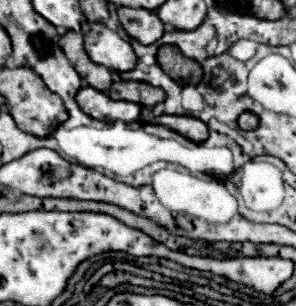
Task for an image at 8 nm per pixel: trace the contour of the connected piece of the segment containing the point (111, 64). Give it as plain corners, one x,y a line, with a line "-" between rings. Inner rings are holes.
84,20
82,34
84,34
86,52
96,64
102,64
108,70
116,70
116,72
126,72
136,66
138,58
132,46
108,26
98,22
92,24

